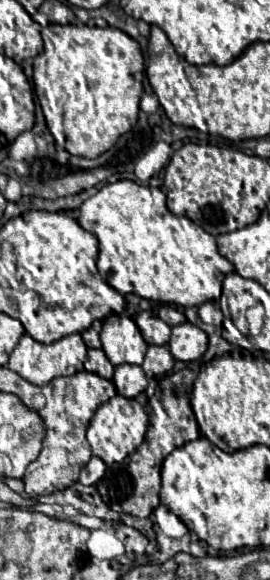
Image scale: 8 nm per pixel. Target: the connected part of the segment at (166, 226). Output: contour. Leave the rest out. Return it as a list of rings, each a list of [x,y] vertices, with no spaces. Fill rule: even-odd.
[[[134,181],[108,183],[94,197],[82,203],[78,223],[98,237],[98,273],[122,295],[134,293],[166,305],[176,303],[180,307],[200,307],[206,301],[220,299],[222,279],[234,271],[234,265],[218,253],[216,239],[190,219],[172,215],[166,207],[166,195],[156,187],[144,187]]]

